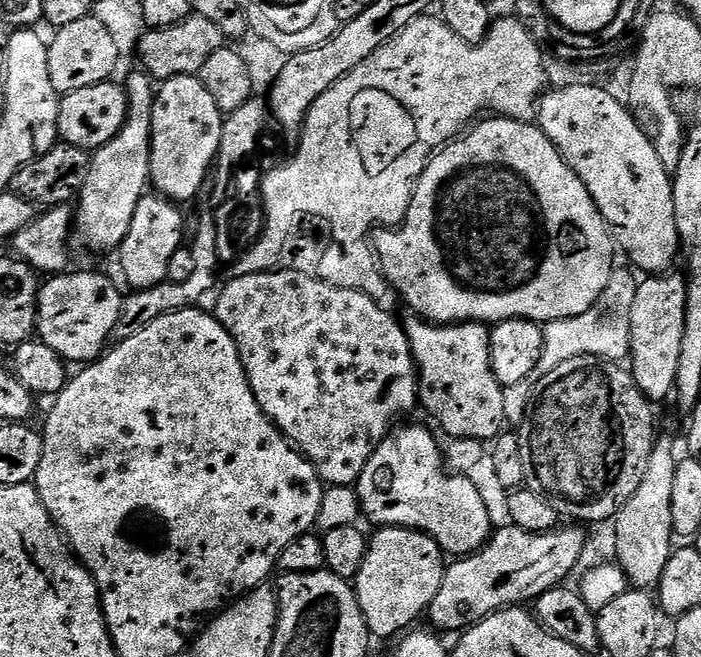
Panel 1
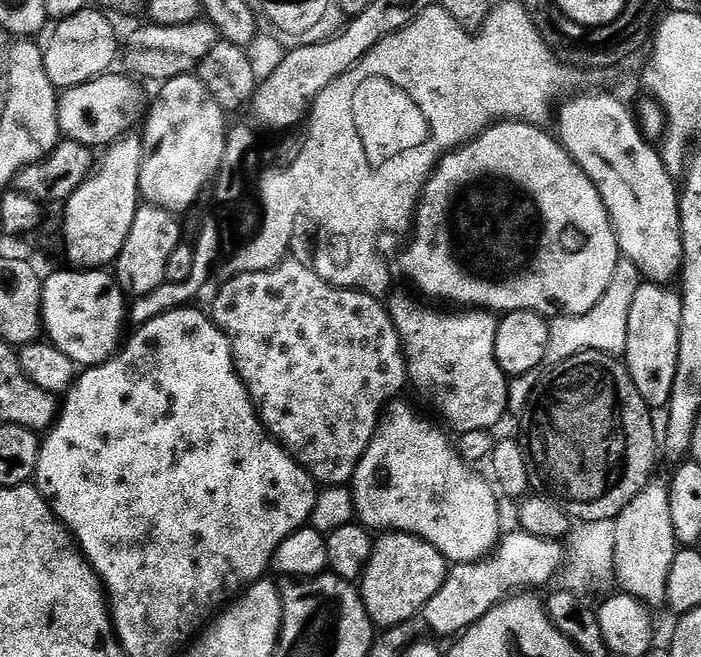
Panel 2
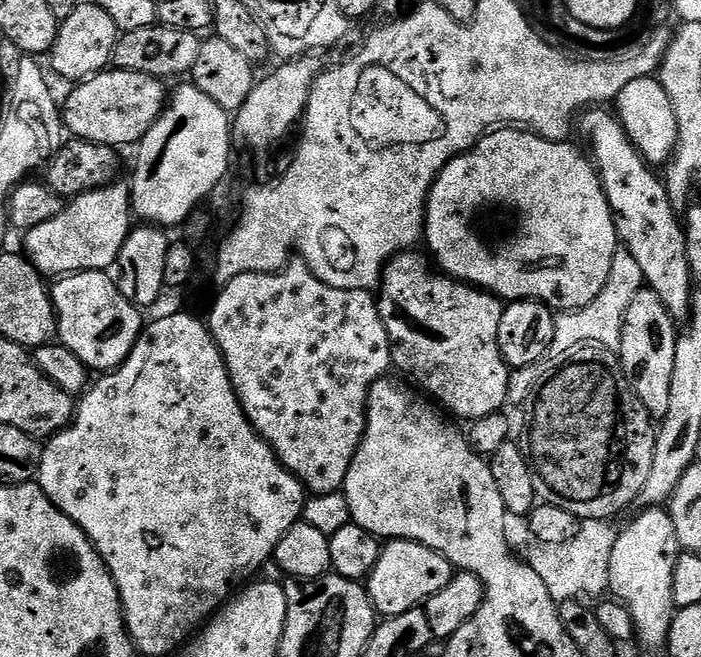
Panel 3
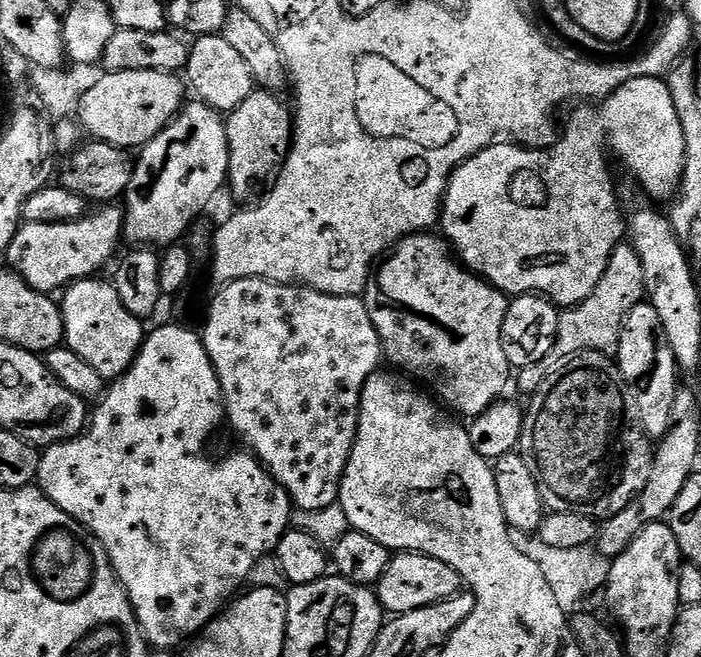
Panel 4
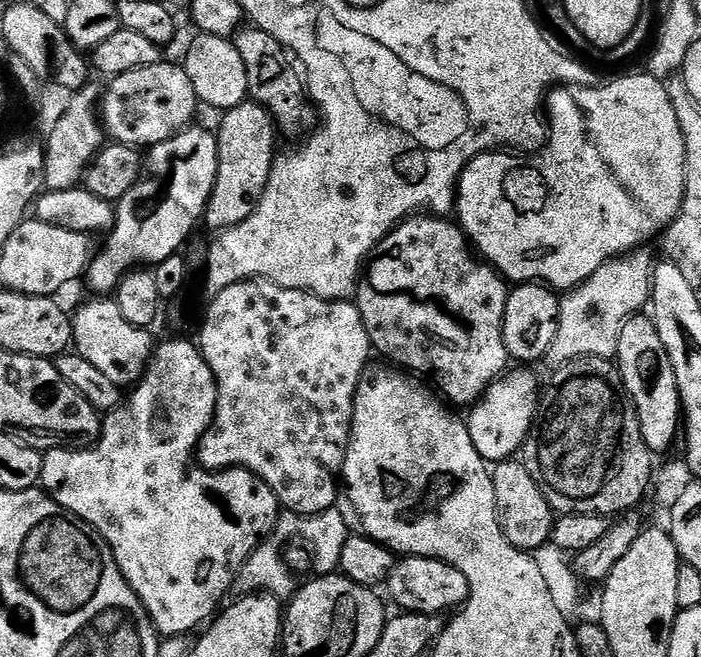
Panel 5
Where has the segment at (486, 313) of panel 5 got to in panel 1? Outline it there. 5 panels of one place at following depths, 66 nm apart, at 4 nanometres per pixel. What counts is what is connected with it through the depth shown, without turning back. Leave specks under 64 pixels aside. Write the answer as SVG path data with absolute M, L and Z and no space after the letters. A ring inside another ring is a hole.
M416 314L403 321L404 332L412 346L412 356L416 359L416 371L420 378L418 395L424 408L449 432L449 437L457 440L495 441L505 427L504 389L500 379L492 369L490 356L490 328L484 322L457 322L454 324L434 324L431 320Z

